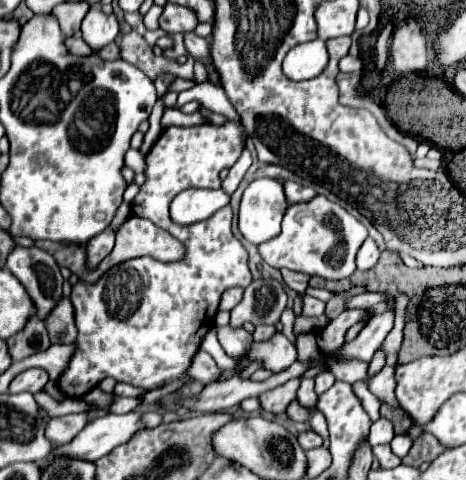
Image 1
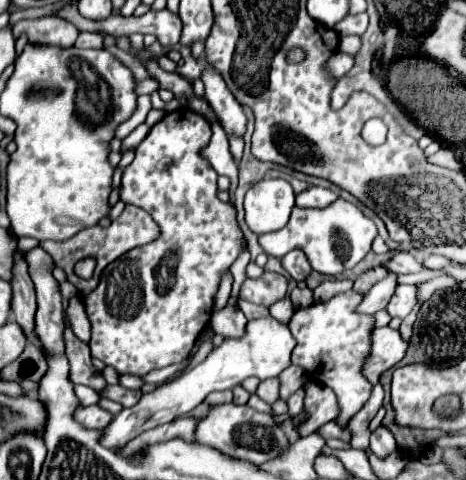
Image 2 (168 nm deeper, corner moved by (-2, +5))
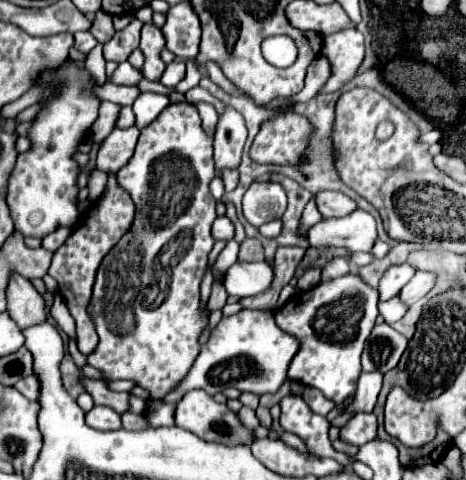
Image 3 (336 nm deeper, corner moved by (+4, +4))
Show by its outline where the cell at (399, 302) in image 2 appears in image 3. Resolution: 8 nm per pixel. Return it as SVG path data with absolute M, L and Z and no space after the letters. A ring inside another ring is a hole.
M416 271L416 275L400 289L398 297L404 305L414 305L418 299L422 299L434 285L434 275L426 271Z

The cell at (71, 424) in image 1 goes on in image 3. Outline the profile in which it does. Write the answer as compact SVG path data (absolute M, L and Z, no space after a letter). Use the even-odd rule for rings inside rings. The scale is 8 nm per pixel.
M94 405L92 411L86 413L86 423L94 429L100 429L100 431L112 431L112 429L120 429L122 423L120 423L120 415L110 409L110 407L98 407Z

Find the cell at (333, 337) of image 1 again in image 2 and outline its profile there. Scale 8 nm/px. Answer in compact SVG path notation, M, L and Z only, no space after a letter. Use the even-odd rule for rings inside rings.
M388 272L386 278L382 278L380 282L376 282L376 284L366 292L364 302L358 306L358 310L360 310L362 314L376 314L376 312L384 310L384 308L388 306L390 298L392 298L396 286L398 286L396 280L398 280L398 276L392 274L392 272Z

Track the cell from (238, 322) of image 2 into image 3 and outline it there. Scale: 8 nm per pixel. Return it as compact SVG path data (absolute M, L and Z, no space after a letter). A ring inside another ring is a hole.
M214 283L212 285L212 295L210 295L210 301L208 301L208 311L214 313L218 309L222 309L226 305L226 299L228 299L228 293L224 289L222 283Z

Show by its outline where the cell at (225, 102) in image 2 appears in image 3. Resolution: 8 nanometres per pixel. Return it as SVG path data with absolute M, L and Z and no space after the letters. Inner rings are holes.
M230 105L224 107L214 135L214 161L218 169L238 167L242 149L246 143L246 125L244 117Z

